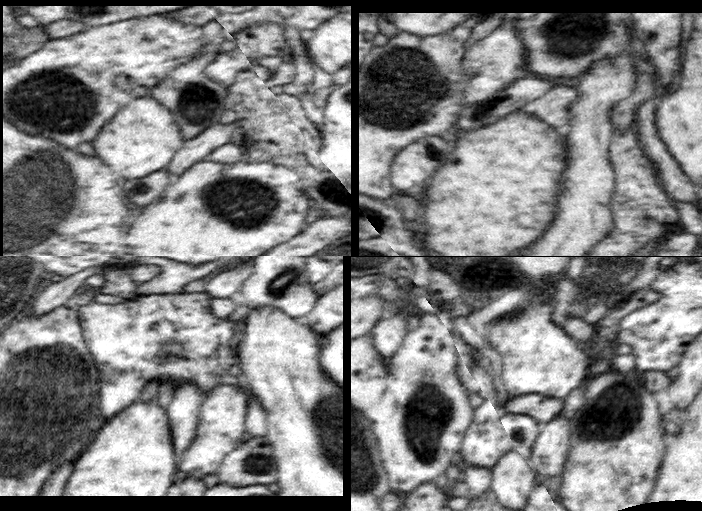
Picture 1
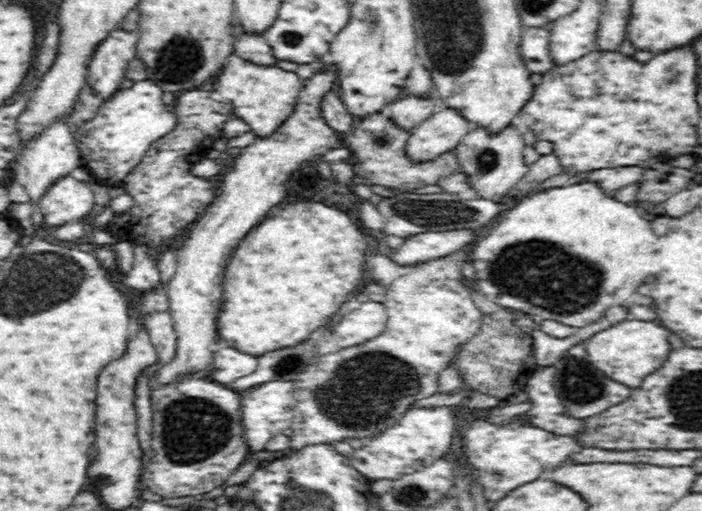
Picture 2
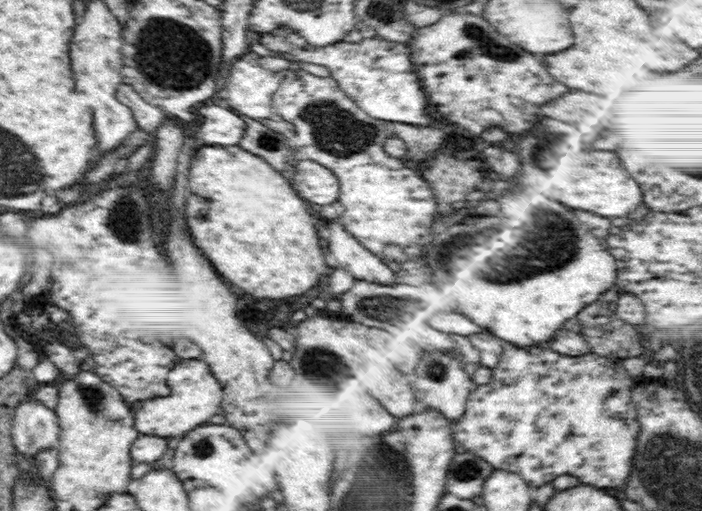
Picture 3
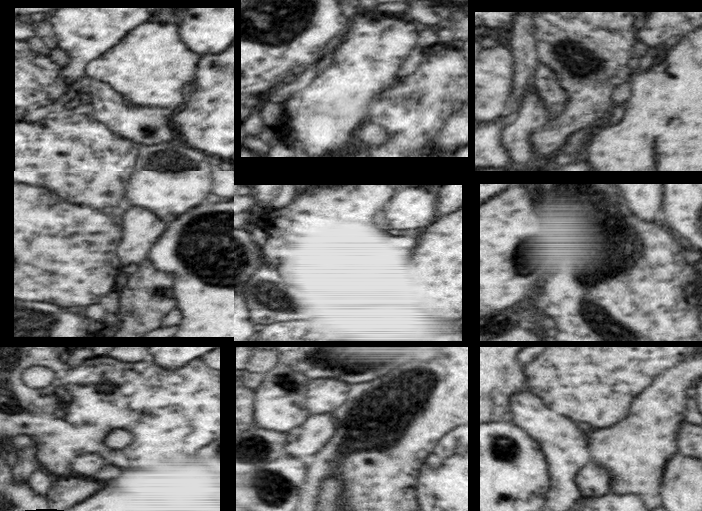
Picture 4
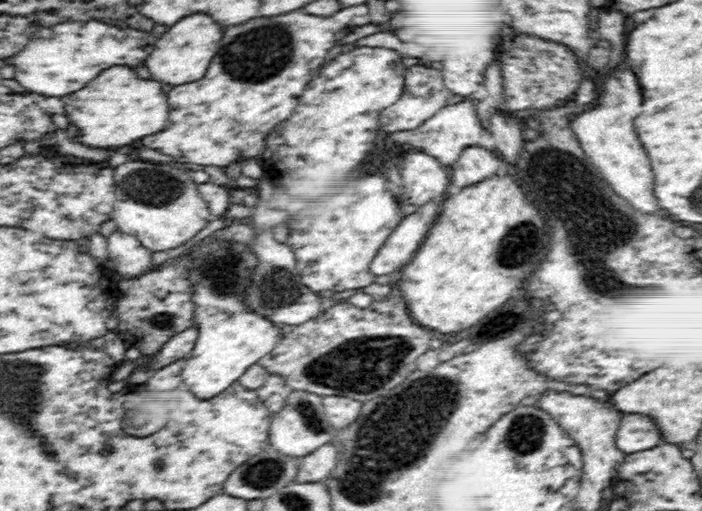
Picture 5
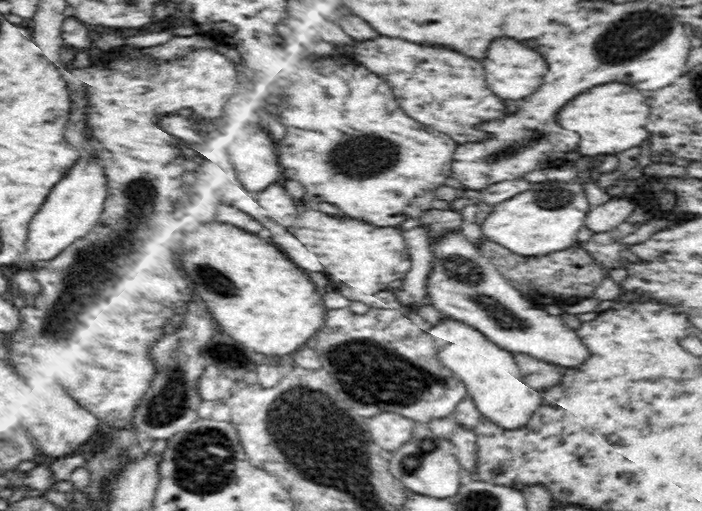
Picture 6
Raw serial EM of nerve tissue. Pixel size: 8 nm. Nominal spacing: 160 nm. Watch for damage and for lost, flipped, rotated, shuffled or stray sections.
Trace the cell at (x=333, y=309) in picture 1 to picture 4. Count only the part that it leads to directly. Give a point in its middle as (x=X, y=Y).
(x=323, y=395)

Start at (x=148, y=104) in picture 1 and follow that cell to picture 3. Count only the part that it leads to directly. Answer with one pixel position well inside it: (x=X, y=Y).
(x=598, y=183)

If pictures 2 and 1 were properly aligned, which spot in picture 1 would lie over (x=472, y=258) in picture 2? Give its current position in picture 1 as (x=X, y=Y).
(x=304, y=219)

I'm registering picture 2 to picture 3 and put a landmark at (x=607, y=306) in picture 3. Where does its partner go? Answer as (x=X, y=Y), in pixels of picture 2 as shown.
(x=650, y=214)

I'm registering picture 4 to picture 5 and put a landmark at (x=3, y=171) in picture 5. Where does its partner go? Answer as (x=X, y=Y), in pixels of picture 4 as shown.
(x=28, y=146)

